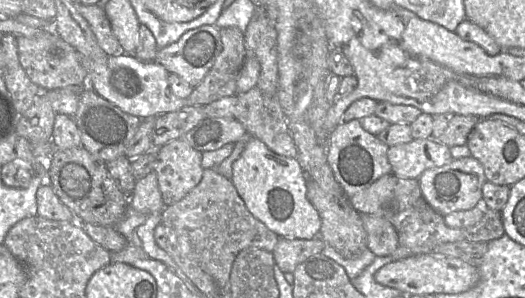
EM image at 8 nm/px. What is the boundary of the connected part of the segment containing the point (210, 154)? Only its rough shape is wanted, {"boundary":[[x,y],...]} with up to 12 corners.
{"boundary":[[250,137],[215,151],[202,152],[203,169],[214,169],[232,181],[233,163]]}

